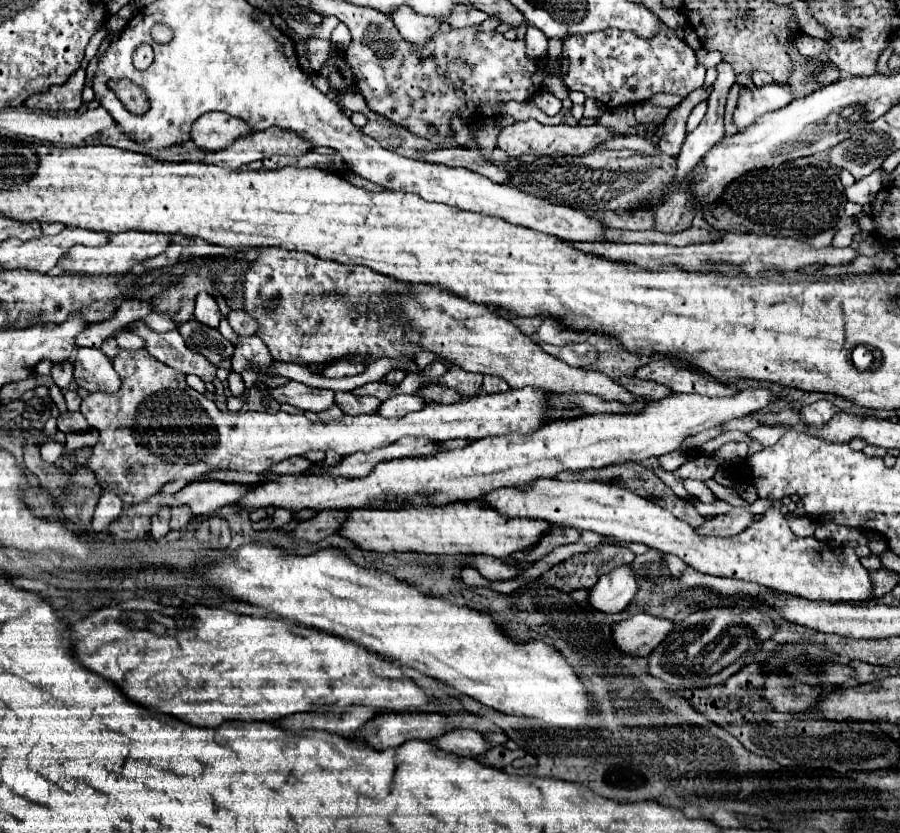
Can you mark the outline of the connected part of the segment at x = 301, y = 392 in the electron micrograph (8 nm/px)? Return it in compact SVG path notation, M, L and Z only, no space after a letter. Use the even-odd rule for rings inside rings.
M257 382L255 386L261 390L267 390L279 404L291 404L303 412L305 410L323 412L335 404L333 390L317 390L317 388L309 388L305 384L299 384L299 382L287 382L285 386L279 386L279 388L269 388L263 382Z

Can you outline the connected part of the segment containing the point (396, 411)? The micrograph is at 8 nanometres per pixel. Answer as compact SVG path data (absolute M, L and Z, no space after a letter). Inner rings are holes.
M397 394L397 396L391 396L389 400L381 402L377 414L385 416L385 418L393 418L393 416L405 416L409 412L415 412L415 410L421 410L425 406L425 402L417 396L417 394Z

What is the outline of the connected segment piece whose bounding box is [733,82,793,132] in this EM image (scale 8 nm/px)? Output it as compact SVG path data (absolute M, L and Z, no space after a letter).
M775 82L761 88L753 88L753 90L745 88L739 92L739 102L733 112L733 124L741 132L749 124L753 124L755 118L759 118L761 114L779 110L787 106L791 100L793 100L791 92L785 86L779 86Z

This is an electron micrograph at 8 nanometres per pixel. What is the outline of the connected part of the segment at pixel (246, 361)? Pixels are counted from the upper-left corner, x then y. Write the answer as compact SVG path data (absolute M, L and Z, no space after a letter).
M257 336L239 338L239 344L235 346L233 354L233 372L247 372L251 366L257 366L259 372L267 372L275 360L271 358L267 346Z

